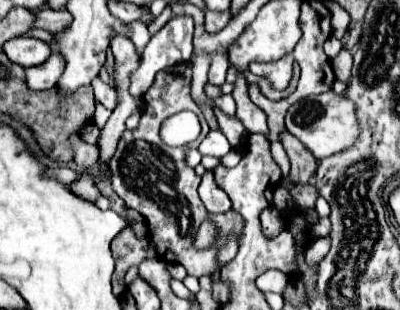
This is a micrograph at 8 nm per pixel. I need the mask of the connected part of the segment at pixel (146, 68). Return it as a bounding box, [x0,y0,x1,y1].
[130,16,192,98]

